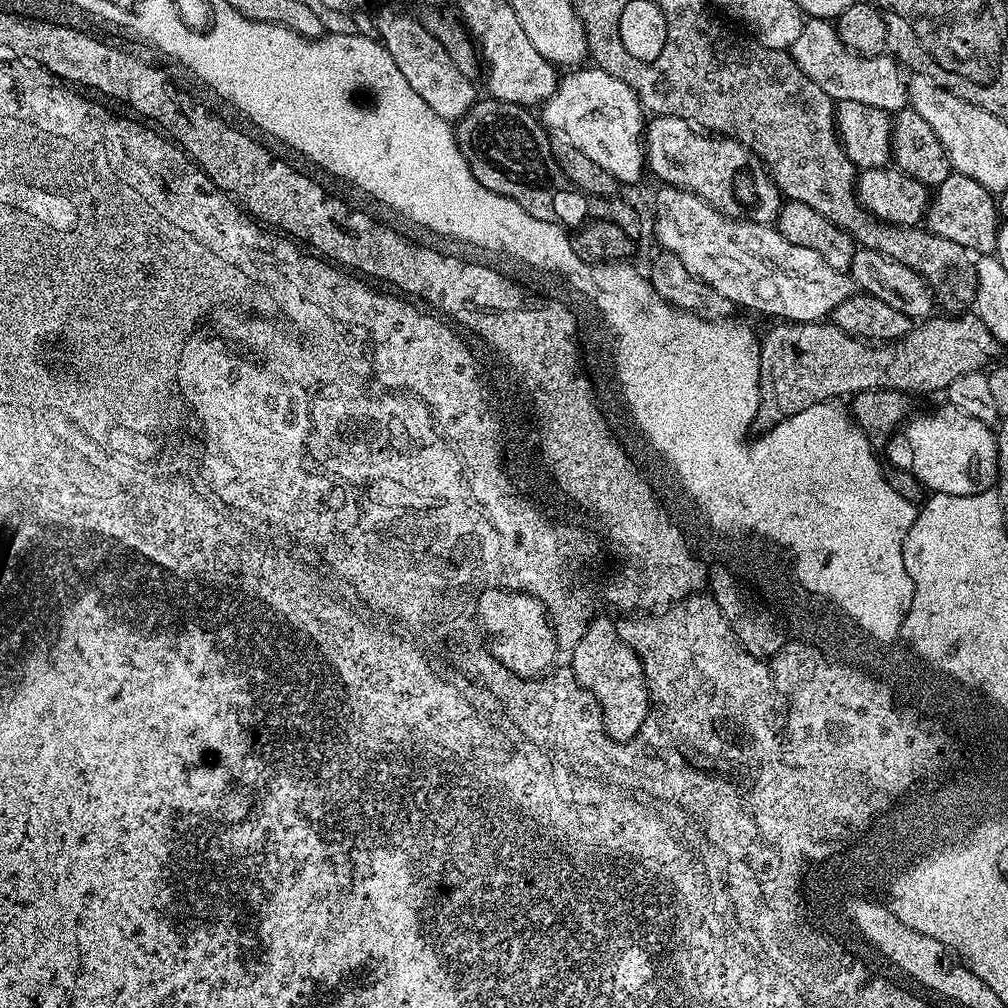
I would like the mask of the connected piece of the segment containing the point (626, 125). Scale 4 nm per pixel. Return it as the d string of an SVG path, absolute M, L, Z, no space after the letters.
M580 66L567 74L559 77L556 93L542 105L543 123L570 138L586 158L598 162L602 170L610 170L621 185L634 183L646 172L646 113L639 98L626 82L618 82L618 78L595 66Z

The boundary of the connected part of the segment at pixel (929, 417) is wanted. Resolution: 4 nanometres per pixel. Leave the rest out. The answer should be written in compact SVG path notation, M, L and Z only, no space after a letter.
M941 404L941 408L933 412L913 415L903 425L904 440L912 455L912 475L932 494L941 492L947 496L973 496L989 491L998 480L996 433L993 425L978 418L970 418L970 414L958 410L953 404Z

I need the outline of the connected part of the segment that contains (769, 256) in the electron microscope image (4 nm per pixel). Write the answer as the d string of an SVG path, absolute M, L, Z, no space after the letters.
M671 186L661 189L656 196L656 236L660 239L659 247L674 254L686 266L686 270L690 270L690 274L718 290L722 298L730 298L737 309L765 312L784 322L815 324L831 317L834 309L853 295L854 285L848 272L839 272L834 270L834 266L826 266L826 262L822 262L814 250L806 250L806 246L794 246L794 242L786 242L786 238L782 238L780 231L772 224L735 220L692 192Z

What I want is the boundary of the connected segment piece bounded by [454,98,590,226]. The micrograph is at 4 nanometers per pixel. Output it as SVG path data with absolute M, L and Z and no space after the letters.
M480 98L468 113L455 121L460 153L466 158L474 178L478 178L486 190L494 190L518 202L532 217L564 226L569 223L569 216L575 216L576 224L585 223L590 216L589 197L562 174L552 153L549 129L528 112L531 111L524 106Z

